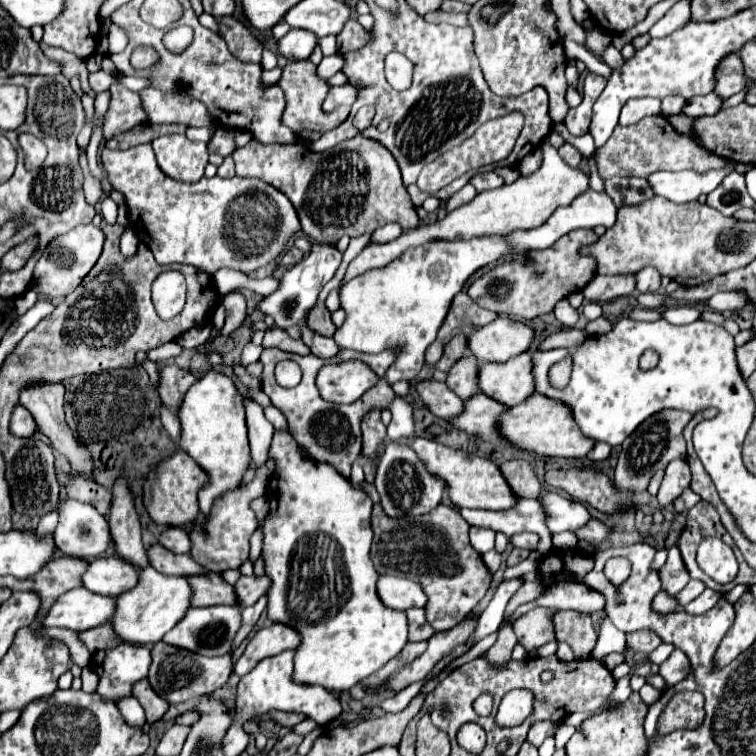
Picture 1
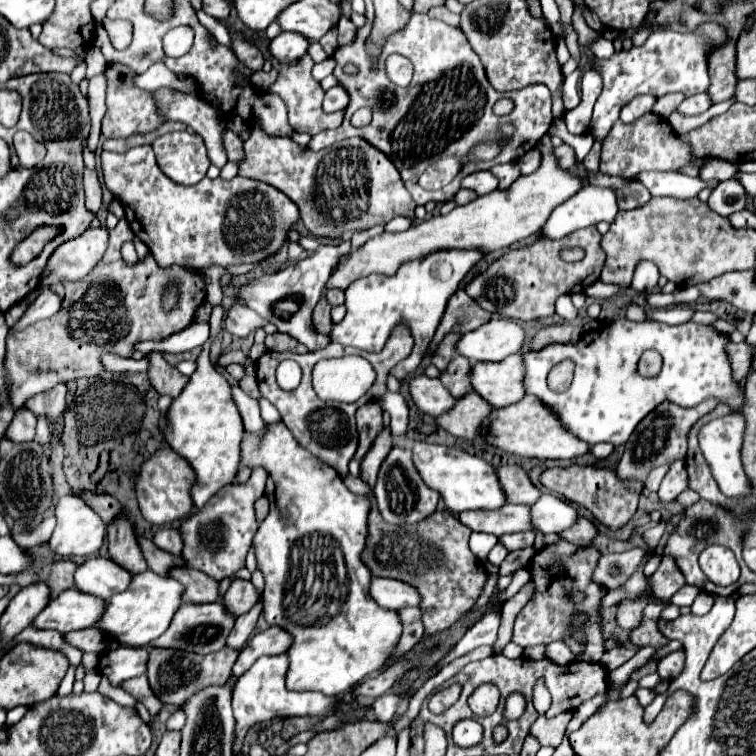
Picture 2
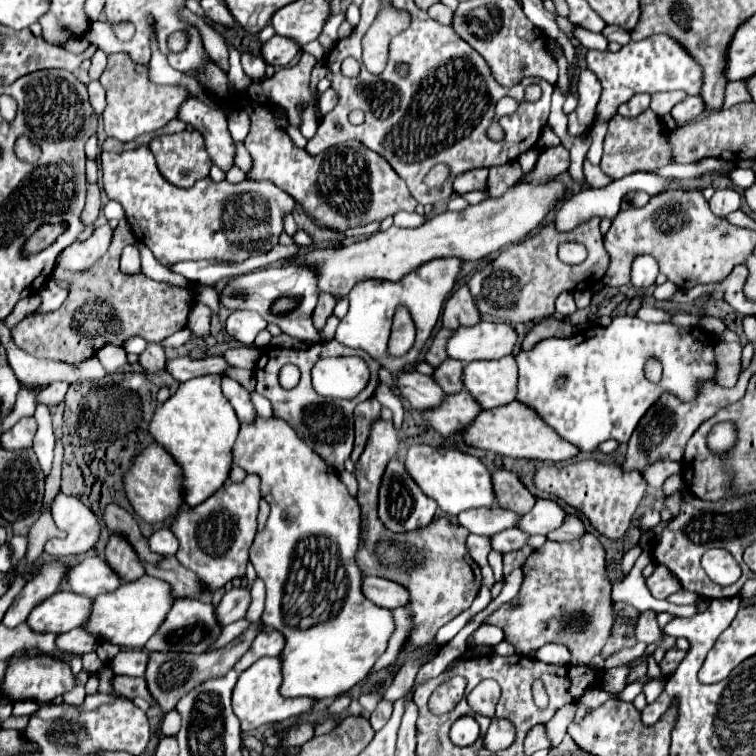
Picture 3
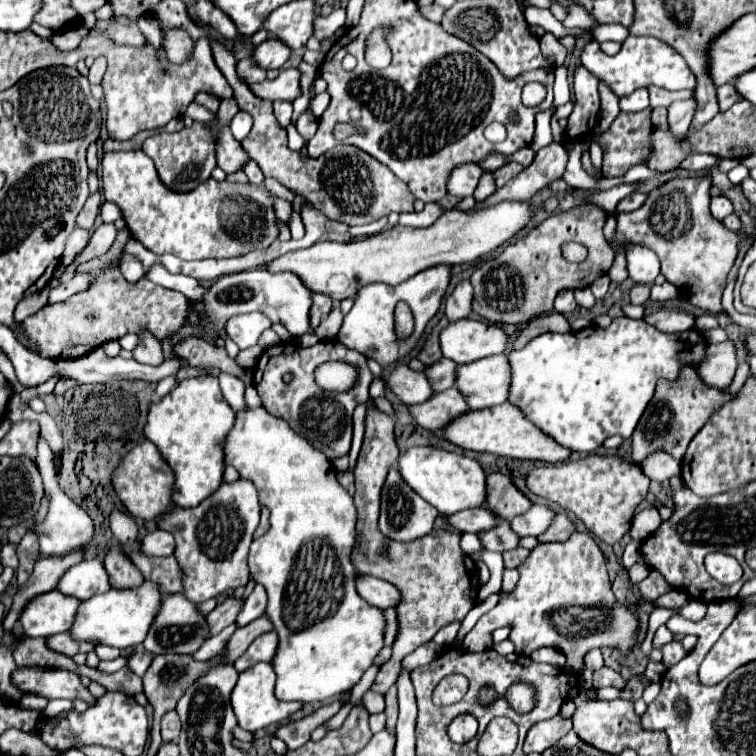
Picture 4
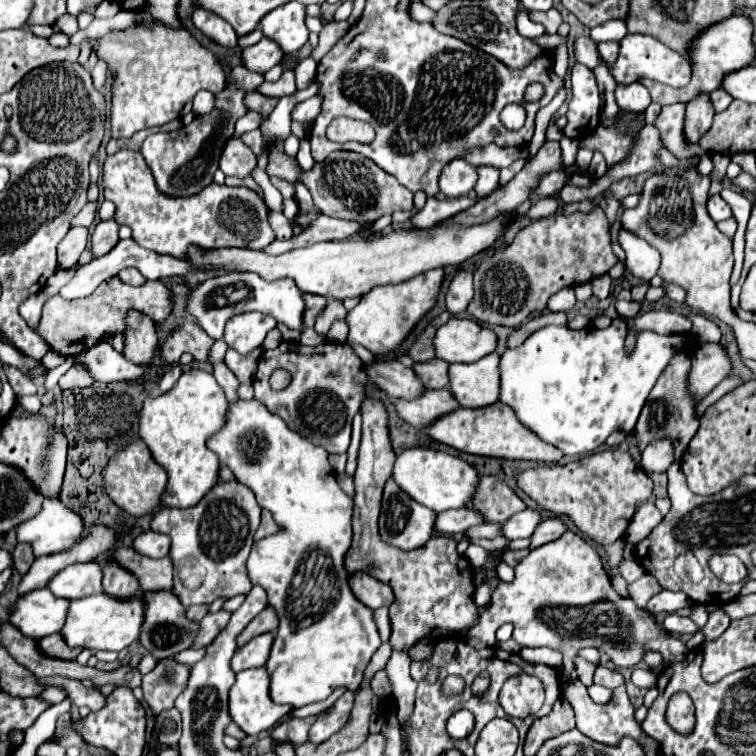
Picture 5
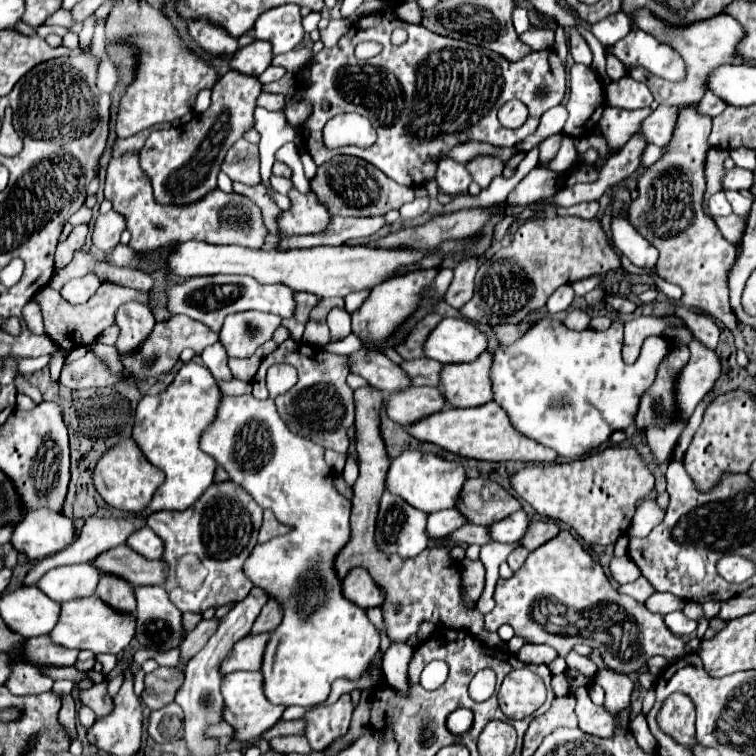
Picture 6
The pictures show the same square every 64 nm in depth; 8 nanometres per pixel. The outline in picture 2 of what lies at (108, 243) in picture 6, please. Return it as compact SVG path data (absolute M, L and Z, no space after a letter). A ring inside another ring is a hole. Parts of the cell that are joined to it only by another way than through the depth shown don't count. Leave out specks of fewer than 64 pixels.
M88 228L82 236L62 244L54 256L50 256L46 276L42 276L42 286L56 286L62 284L62 280L82 280L98 264L106 246L106 228Z

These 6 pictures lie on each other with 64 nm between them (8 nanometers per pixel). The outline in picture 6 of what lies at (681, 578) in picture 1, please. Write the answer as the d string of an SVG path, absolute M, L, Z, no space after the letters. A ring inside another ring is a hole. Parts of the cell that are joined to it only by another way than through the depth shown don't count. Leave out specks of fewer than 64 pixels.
M640 576L636 582L630 582L630 584L626 584L626 586L620 586L618 592L632 596L636 602L646 602L646 598L654 594L654 588L650 588L648 580Z

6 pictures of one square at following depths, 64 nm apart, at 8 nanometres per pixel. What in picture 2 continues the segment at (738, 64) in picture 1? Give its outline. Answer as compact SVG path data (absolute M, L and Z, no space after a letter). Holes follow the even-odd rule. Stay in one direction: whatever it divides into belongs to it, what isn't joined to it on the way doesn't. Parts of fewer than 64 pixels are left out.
M734 40L720 44L710 50L708 64L710 64L710 88L708 96L714 104L728 100L734 94L734 86L738 78L734 76Z

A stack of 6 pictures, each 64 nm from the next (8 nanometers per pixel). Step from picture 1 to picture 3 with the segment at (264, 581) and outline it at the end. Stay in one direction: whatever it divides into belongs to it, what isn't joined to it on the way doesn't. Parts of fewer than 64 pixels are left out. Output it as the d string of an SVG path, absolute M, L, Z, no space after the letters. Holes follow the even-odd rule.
M232 588L224 594L222 602L216 606L214 614L220 626L228 626L246 614L246 604L250 602L248 588Z

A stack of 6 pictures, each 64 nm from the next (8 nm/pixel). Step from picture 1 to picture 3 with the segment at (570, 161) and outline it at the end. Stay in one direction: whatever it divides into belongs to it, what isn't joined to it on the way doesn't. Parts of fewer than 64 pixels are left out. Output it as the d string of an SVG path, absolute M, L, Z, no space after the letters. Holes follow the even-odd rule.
M554 146L554 148L544 148L540 152L540 158L534 166L534 170L526 176L522 176L520 180L522 182L528 182L528 184L540 184L540 182L546 182L546 180L552 180L560 174L564 174L570 166L570 154L564 146Z

